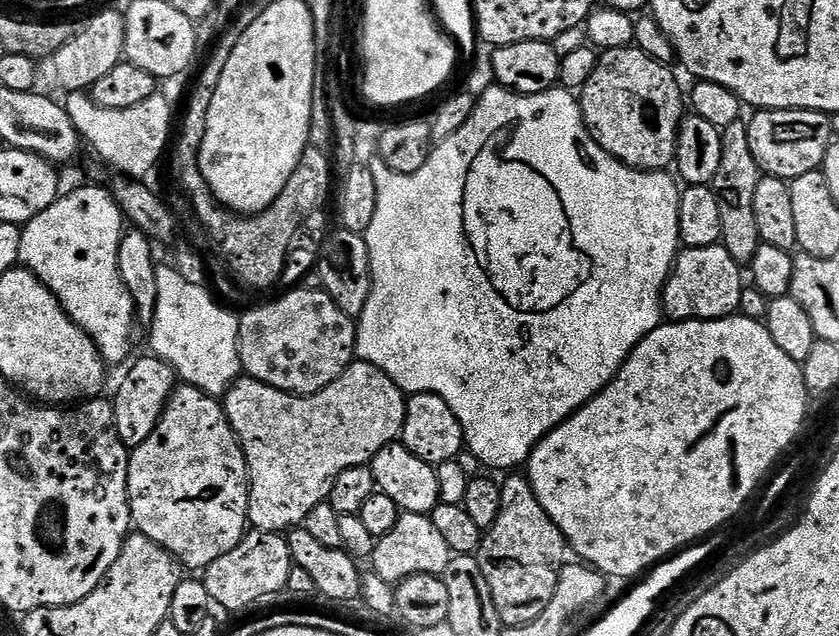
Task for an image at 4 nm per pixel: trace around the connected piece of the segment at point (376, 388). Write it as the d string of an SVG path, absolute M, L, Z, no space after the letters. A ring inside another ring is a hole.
M357 359L352 363L337 380L330 382L330 386L326 386L321 392L315 392L312 396L291 396L289 392L274 390L274 386L266 386L262 382L251 378L241 378L225 392L222 403L226 418L240 440L240 449L244 452L246 466L248 467L249 525L258 532L278 532L281 534L287 533L293 528L301 527L306 514L310 514L310 510L314 510L314 506L327 501L328 495L334 490L334 482L338 478L338 474L342 474L342 470L350 470L350 466L371 465L372 460L378 454L378 450L397 443L401 439L404 430L404 419L406 418L406 406L408 405L405 392L389 376L361 359Z

